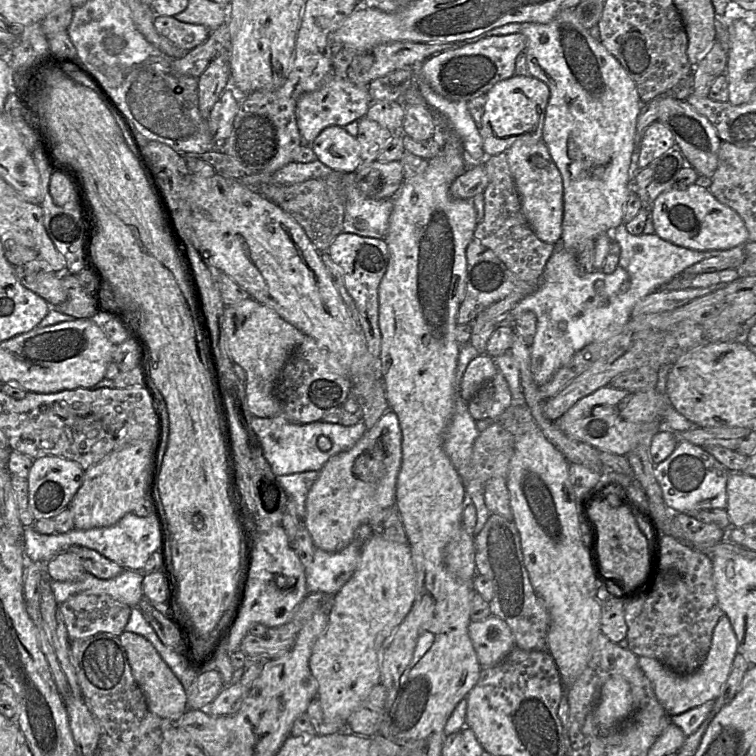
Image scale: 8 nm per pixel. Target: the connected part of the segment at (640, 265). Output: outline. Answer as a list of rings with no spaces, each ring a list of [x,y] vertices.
[[[622,223],[615,229],[615,240],[619,243],[621,254],[619,267],[624,268],[629,274],[632,294],[627,297],[635,297],[636,303],[647,295],[656,292],[661,286],[682,274],[688,267],[697,264],[710,257],[725,257],[735,263],[739,268],[745,260],[745,245],[739,245],[727,250],[698,251],[675,245],[660,238],[657,234],[630,234],[626,229],[626,223]]]

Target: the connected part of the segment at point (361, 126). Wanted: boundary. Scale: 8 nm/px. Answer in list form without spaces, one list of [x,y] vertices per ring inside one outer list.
[[[367,117],[361,118],[358,122],[358,132],[355,137],[359,143],[361,163],[366,165],[377,159],[394,132]]]

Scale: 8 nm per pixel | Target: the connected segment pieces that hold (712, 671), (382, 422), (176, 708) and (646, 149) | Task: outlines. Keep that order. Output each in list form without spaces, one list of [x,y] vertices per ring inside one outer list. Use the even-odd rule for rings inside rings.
[[[722,616],[716,624],[710,649],[701,666],[691,674],[678,674],[651,657],[638,657],[638,665],[652,684],[655,696],[668,715],[673,716],[708,702],[714,702],[729,676],[738,653],[736,635],[729,619]]]
[[[388,410],[373,428],[366,430],[362,438],[350,449],[331,457],[319,472],[306,500],[303,523],[309,531],[316,548],[338,552],[354,539],[356,530],[377,511],[395,506],[396,483],[402,462],[402,433],[395,412]]]
[[[124,631],[119,635],[132,670],[133,677],[141,688],[149,710],[167,722],[176,723],[187,708],[187,691],[155,647],[145,637]]]
[[[659,120],[653,122],[645,131],[639,144],[637,166],[647,167],[675,145],[676,142],[670,129]]]

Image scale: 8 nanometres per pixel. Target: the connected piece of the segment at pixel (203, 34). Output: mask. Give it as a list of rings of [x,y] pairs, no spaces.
[[[155,15],[153,24],[160,35],[187,51],[202,44],[210,33],[203,25],[182,22],[173,16]]]

